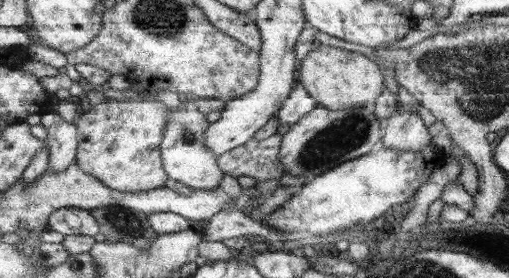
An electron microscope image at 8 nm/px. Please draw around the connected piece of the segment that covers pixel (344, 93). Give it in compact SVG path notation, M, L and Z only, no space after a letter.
M320 45L298 67L298 82L328 110L348 110L376 103L386 90L383 71L375 61L358 52Z

